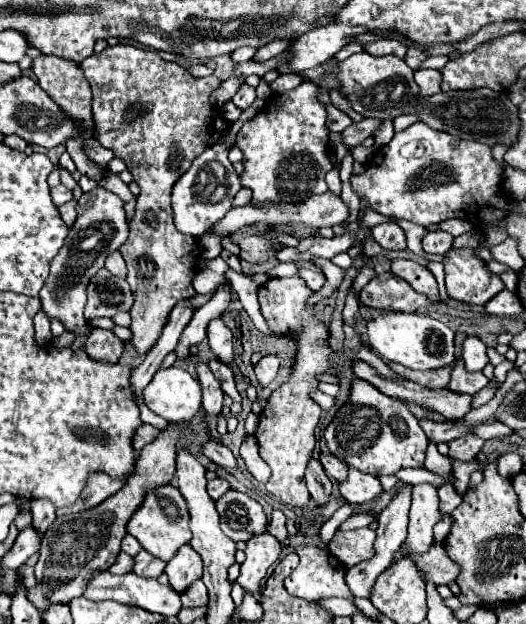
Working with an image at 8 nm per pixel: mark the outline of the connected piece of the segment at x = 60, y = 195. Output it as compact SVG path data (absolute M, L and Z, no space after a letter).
M56 185L56 187L50 187L50 197L52 197L54 205L60 207L60 205L64 205L66 201L72 199L72 191L66 189L64 185Z

